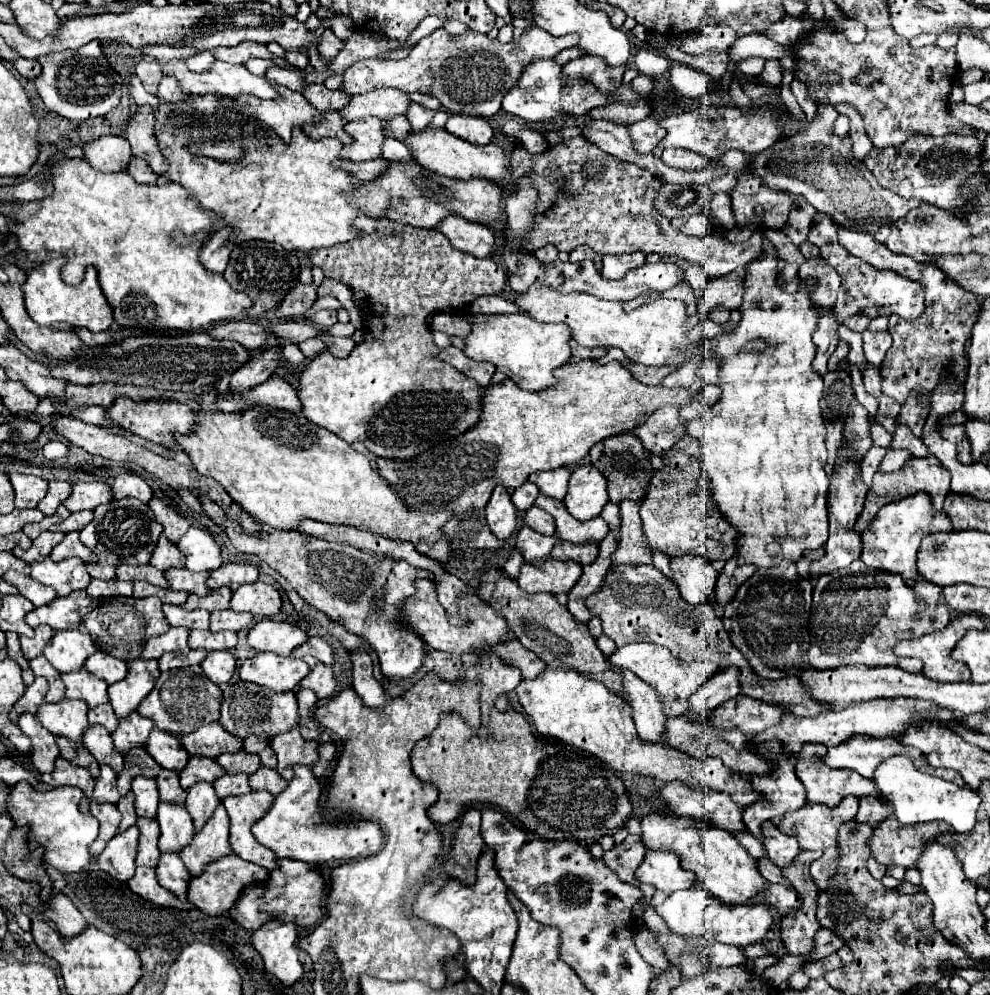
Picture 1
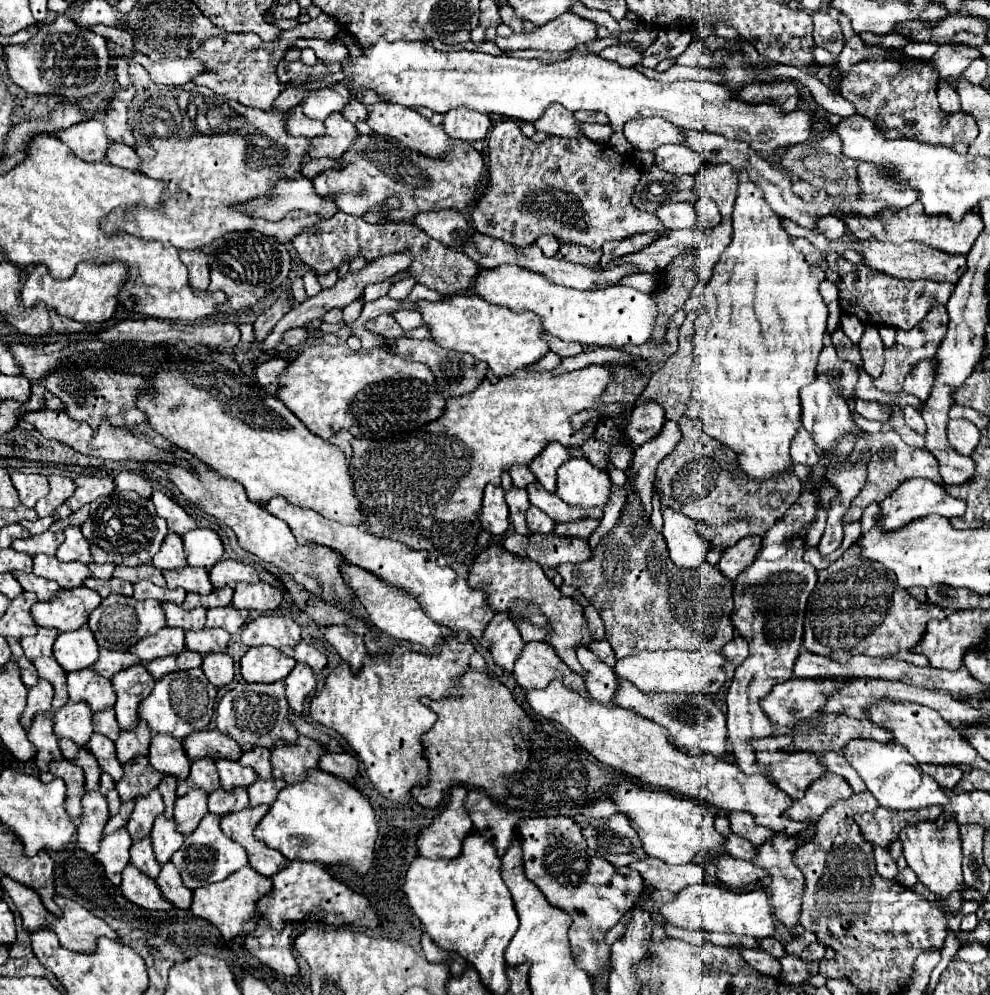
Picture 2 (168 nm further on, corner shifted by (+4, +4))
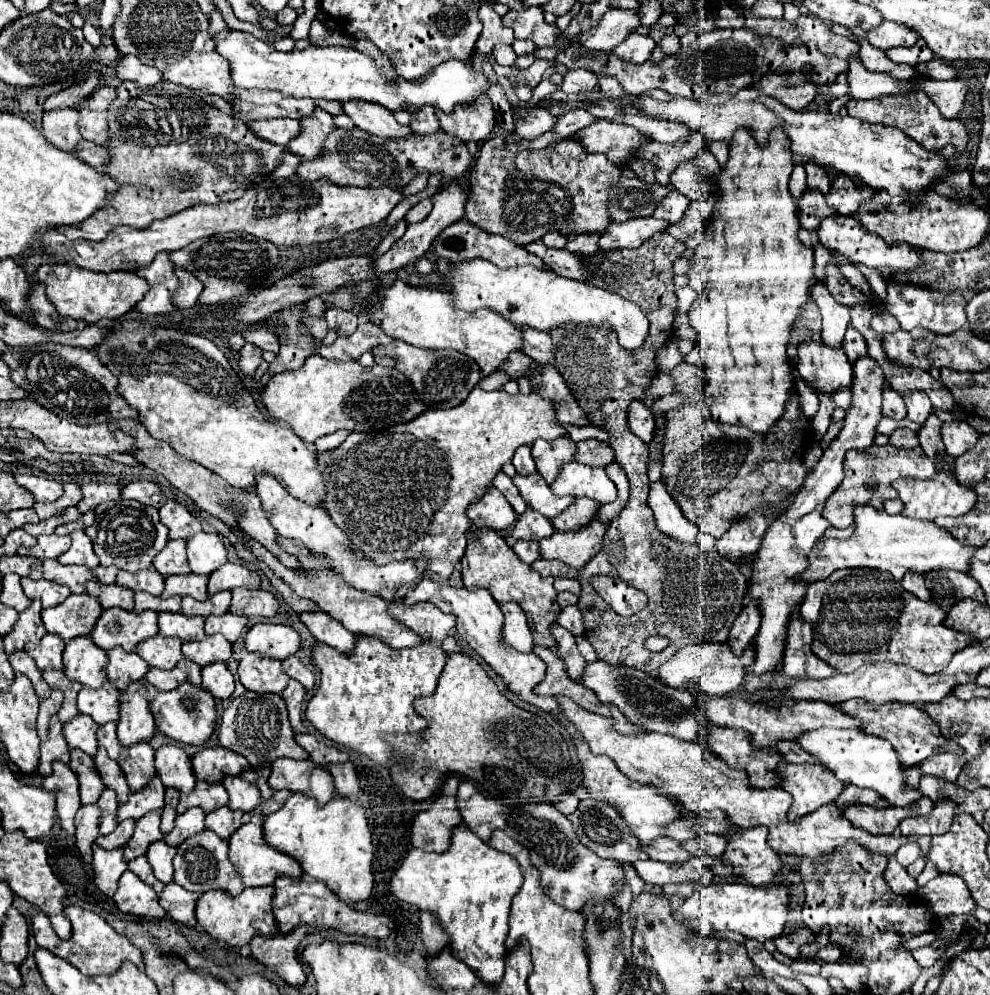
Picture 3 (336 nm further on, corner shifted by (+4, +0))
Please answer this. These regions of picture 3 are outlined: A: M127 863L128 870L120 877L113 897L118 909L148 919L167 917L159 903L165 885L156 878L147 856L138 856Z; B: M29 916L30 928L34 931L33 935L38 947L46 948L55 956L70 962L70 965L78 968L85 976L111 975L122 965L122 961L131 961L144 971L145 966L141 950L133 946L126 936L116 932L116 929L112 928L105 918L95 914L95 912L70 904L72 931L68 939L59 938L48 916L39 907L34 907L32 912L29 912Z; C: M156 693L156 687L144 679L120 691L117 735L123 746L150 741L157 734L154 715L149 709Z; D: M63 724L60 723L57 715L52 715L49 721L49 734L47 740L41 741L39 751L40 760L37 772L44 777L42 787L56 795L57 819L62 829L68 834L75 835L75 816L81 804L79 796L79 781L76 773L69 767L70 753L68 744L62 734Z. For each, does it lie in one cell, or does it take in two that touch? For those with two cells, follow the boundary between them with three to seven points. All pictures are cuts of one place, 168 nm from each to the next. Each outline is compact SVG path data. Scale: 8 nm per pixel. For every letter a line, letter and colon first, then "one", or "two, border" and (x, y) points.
A: two, border (128, 869), (143, 881), (158, 894)
B: one
C: one
D: two, border (68, 765), (57, 760), (52, 764), (50, 773), (44, 777)

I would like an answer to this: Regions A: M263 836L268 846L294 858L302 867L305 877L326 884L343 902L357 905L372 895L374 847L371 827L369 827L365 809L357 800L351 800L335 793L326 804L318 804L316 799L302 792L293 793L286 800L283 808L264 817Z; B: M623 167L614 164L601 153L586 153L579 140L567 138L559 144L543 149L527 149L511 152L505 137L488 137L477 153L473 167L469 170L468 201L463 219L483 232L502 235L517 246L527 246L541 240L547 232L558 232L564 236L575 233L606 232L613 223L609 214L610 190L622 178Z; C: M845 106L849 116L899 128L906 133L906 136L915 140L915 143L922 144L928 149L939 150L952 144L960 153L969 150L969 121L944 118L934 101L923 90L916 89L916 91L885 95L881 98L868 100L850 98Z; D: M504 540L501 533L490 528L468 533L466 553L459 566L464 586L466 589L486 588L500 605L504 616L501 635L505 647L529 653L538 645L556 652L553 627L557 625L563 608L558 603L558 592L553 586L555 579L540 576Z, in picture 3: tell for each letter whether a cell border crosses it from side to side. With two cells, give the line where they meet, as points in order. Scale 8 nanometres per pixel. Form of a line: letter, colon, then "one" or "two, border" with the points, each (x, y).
A: one
B: one
C: one
D: two, border (498, 604), (513, 601), (521, 609), (531, 632), (532, 641), (535, 644)

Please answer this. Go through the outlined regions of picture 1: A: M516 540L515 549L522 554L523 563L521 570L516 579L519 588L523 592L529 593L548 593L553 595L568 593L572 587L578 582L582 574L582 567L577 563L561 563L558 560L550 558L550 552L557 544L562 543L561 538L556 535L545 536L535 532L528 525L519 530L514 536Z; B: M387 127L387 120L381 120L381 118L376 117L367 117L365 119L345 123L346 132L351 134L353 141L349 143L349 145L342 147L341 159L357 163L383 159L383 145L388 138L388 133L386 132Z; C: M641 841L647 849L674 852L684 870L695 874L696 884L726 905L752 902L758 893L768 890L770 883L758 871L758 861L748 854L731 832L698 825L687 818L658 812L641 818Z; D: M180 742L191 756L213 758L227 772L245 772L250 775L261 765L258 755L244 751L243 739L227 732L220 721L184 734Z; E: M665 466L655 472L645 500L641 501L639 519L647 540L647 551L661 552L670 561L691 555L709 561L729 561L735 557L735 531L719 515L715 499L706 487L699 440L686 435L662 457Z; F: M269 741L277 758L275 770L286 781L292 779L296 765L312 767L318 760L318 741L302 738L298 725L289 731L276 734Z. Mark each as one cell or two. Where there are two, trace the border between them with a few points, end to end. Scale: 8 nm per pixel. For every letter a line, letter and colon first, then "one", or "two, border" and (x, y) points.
A: two, border (549, 558), (539, 567), (523, 563)
B: one
C: one
D: two, border (242, 749), (234, 752), (220, 753), (214, 758)
E: one
F: one

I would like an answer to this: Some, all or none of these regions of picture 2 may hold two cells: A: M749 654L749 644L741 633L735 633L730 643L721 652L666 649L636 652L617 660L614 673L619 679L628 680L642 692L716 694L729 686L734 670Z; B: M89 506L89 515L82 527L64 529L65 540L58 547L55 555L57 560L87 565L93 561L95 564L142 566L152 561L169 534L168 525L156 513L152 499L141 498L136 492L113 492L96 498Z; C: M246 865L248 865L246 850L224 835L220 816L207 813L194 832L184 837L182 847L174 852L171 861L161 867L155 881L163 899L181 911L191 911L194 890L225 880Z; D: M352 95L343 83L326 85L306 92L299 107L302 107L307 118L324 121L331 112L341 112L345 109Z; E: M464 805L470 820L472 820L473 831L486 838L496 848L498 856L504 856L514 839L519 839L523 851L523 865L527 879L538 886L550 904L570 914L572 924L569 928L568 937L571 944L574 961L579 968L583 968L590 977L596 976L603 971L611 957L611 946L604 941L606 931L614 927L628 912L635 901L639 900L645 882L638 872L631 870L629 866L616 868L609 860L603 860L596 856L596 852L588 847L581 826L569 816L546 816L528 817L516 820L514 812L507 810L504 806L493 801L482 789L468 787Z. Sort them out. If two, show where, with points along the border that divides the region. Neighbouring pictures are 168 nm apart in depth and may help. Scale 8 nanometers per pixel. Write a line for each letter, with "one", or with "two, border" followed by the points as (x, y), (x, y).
A: two, border (722, 651), (721, 653), (726, 659), (724, 670), (729, 679)
B: two, border (81, 527), (80, 531), (89, 543), (90, 554), (93, 560)
C: two, border (171, 860), (181, 881), (192, 891)
D: one
E: one

